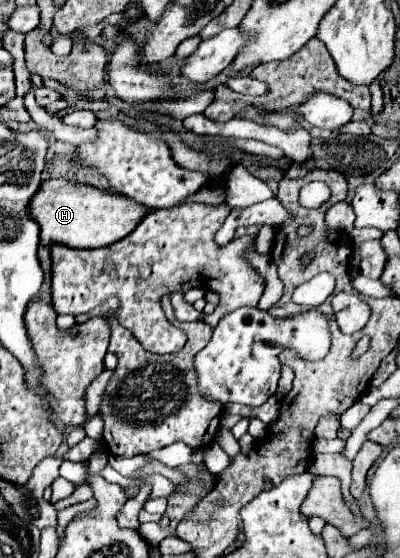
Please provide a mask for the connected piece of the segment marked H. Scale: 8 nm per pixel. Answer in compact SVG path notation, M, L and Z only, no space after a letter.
M52 178L42 184L38 196L30 202L30 212L40 224L42 244L60 242L70 248L100 248L128 236L150 212L150 208L106 188L96 188L88 182Z

